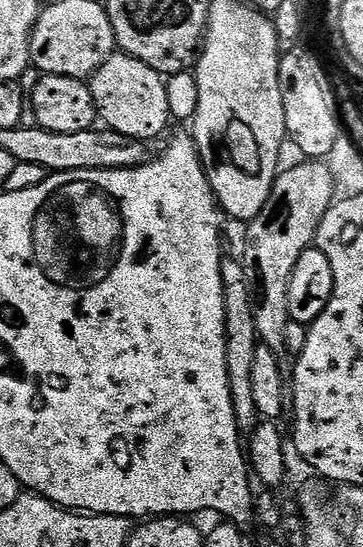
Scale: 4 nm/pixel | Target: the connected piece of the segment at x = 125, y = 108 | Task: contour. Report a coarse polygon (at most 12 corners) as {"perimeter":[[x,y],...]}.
{"perimeter":[[130,54],[88,79],[101,125],[147,144],[172,122],[167,79]]}

